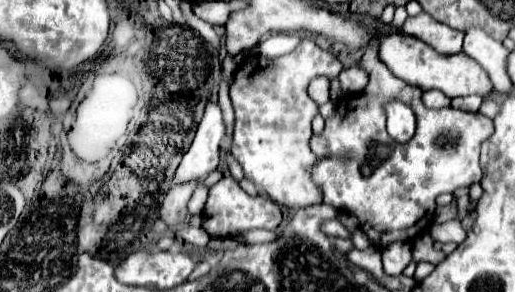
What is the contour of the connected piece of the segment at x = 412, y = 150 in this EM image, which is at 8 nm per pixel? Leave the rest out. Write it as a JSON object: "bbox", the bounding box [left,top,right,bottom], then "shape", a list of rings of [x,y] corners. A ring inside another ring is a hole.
{"bbox":[310,51,494,249],"shape":[[[364,51],[360,67],[370,77],[366,93],[342,97],[334,117],[326,119],[322,135],[310,139],[318,157],[312,167],[312,181],[320,187],[324,203],[354,213],[370,245],[384,249],[398,241],[412,241],[428,231],[438,195],[480,181],[480,145],[494,133],[494,125],[482,113],[452,107],[428,109],[422,103],[422,89],[394,77],[374,51]],[[386,99],[402,99],[414,109],[418,125],[408,143],[388,139],[386,115],[382,113],[382,101]]]}

